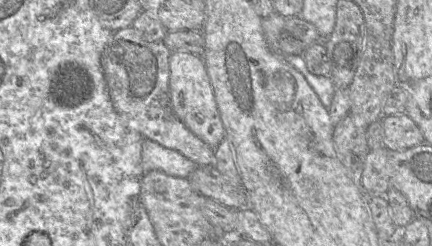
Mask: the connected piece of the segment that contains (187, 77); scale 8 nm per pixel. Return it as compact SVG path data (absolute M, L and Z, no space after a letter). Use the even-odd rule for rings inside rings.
M172 52L169 57L169 92L178 119L203 142L216 148L225 138L225 129L202 57L189 52Z

